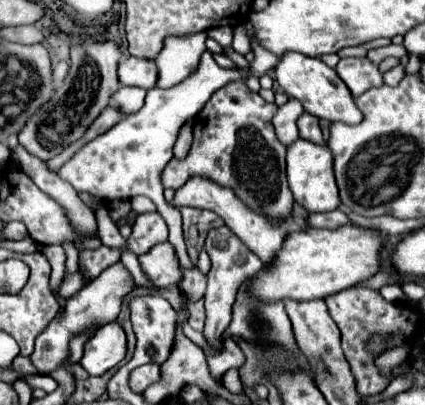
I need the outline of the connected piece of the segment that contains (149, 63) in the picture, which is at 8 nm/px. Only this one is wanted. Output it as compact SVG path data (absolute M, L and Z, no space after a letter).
M129 56L119 62L117 76L119 76L121 86L139 86L139 88L149 90L157 82L157 66L153 60Z

